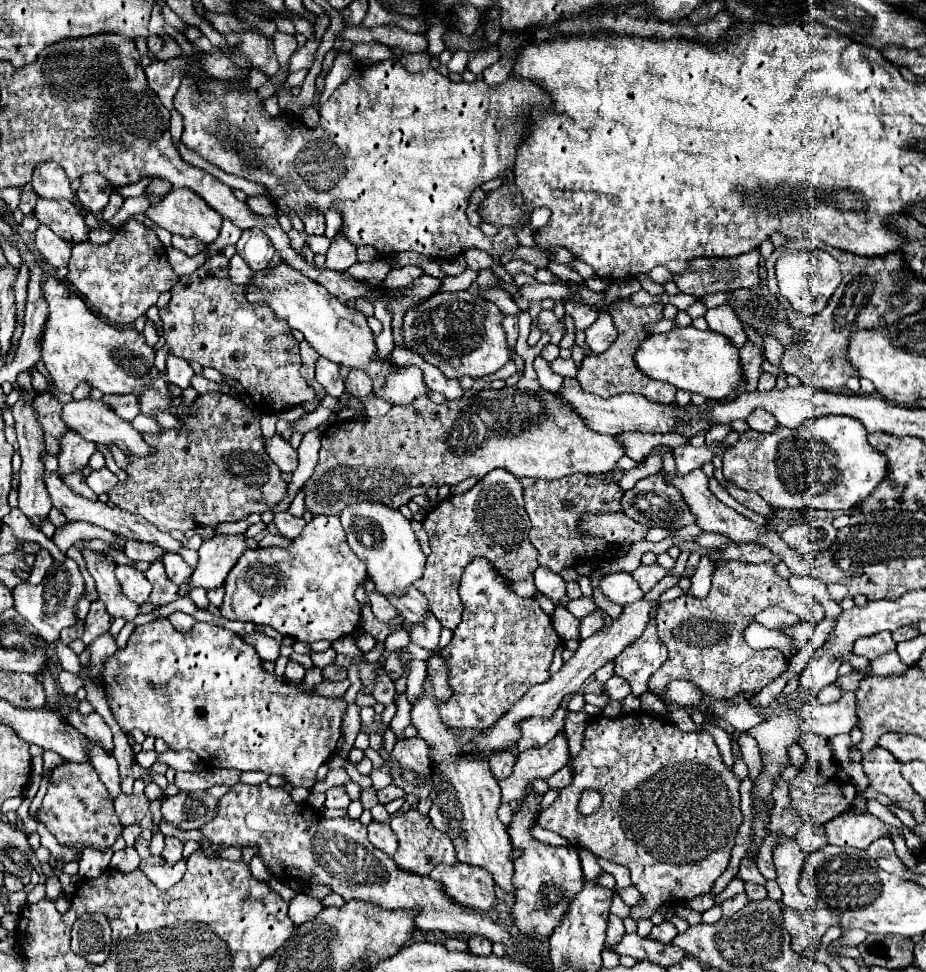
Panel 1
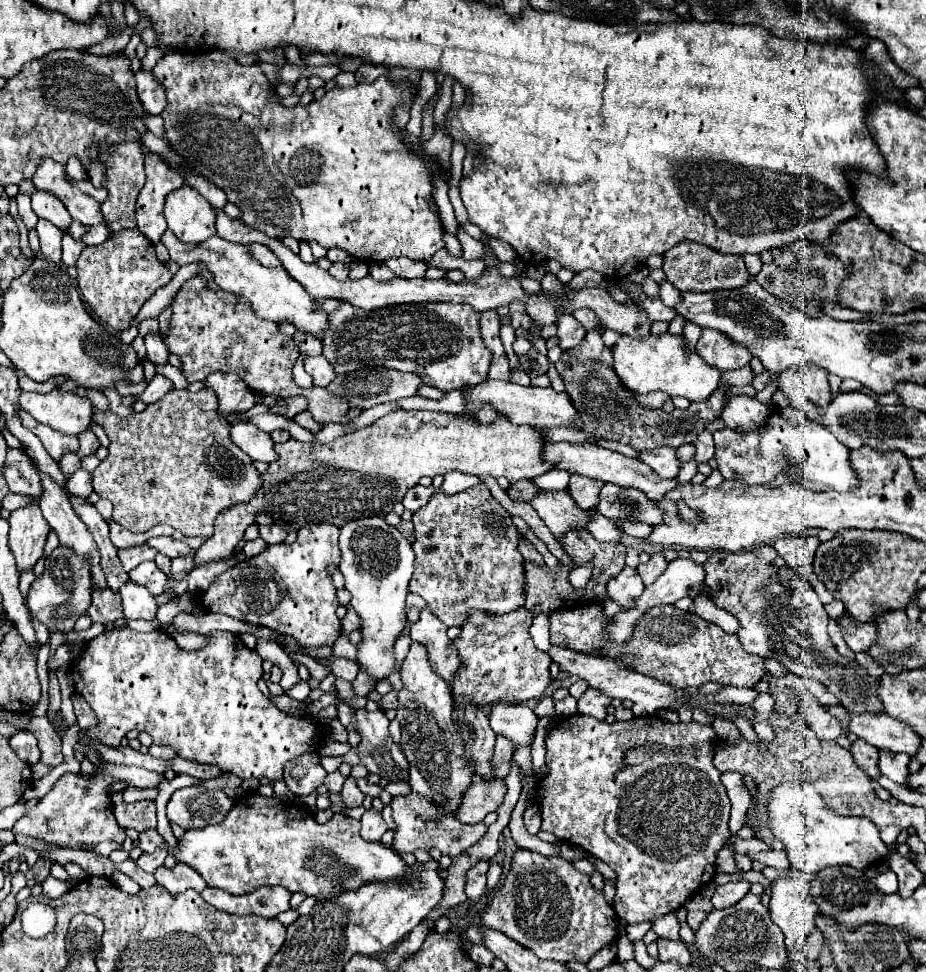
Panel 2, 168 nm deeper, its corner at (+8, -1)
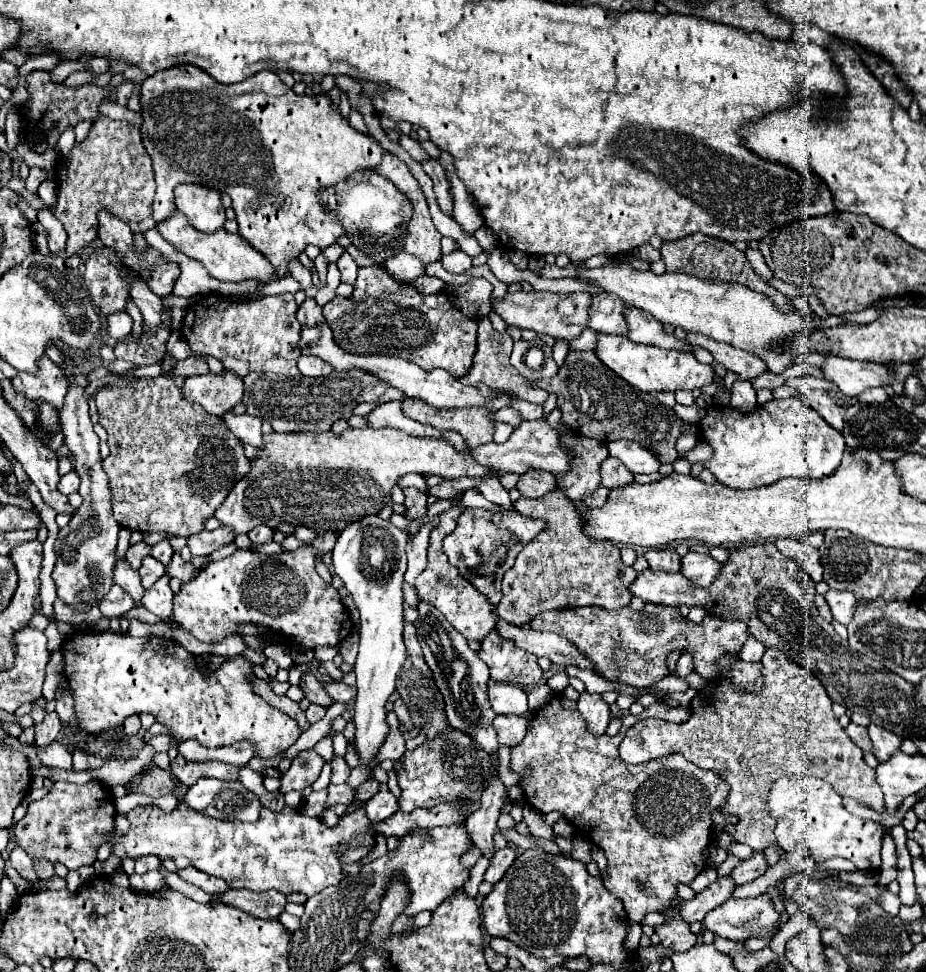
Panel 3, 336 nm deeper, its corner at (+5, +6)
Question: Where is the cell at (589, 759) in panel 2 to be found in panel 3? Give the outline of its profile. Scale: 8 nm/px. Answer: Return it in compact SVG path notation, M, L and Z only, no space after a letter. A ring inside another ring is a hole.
M553 696L541 710L537 710L537 714L535 714L535 718L533 718L533 724L531 724L527 736L523 738L523 742L511 748L511 764L509 764L509 766L511 766L511 772L523 774L521 780L519 780L517 784L521 786L521 790L523 790L527 802L529 802L533 808L537 808L539 812L543 812L543 814L553 812L553 810L561 812L561 814L579 830L581 836L589 838L593 844L597 844L597 846L605 852L605 856L607 856L607 876L603 876L603 882L605 882L607 890L611 890L611 894L615 894L615 896L623 902L625 912L627 912L627 916L629 916L631 922L641 922L645 914L649 914L649 912L659 912L659 910L665 910L667 906L671 906L671 904L677 900L677 890L675 890L675 886L677 886L679 882L689 884L689 882L707 866L707 864L705 864L703 852L705 852L705 848L707 848L709 842L711 842L711 812L715 812L717 808L721 808L721 804L723 804L725 798L727 798L729 786L727 786L727 782L723 782L723 778L721 778L719 774L715 774L715 772L711 772L711 770L703 770L703 768L691 764L689 760L685 760L685 758L679 756L679 754L661 756L661 758L655 758L655 760L649 760L649 762L643 762L643 764L635 764L635 766L633 766L633 764L627 764L627 762L623 762L621 756L619 756L619 742L623 740L625 732L627 732L635 722L639 722L639 720L643 720L643 718L661 718L661 720L669 720L669 722L685 722L689 716L691 716L691 710L685 708L685 706L671 708L671 706L663 704L663 702L657 702L657 704L649 706L649 708L645 708L639 716L631 716L631 714L629 714L627 718L623 718L623 724L621 724L621 730L619 730L617 736L613 736L613 738L607 736L607 734L605 734L605 736L591 736L591 734L587 732L587 728L585 728L583 718L579 716L577 702L573 702L573 700L569 700L569 698L563 698L563 696Z

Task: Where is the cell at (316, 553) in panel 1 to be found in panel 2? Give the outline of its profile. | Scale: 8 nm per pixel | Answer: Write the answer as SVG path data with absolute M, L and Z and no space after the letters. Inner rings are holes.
M312 523L298 531L294 543L266 545L262 553L218 575L202 595L202 607L290 635L302 647L332 645L342 633L342 623L336 617L336 587L328 571L330 565L336 569L340 565L338 533L336 525Z

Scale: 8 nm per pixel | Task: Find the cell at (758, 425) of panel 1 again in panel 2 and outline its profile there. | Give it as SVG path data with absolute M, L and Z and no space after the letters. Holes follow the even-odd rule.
M732 395L720 417L734 431L756 431L768 421L770 413L772 413L772 407L760 403L754 397Z

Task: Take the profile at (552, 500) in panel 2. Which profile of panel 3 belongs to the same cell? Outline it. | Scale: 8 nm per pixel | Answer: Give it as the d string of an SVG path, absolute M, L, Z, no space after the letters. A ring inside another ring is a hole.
M529 470L527 474L521 474L517 480L517 490L521 496L539 498L551 490L555 490L555 478L547 474L545 470Z

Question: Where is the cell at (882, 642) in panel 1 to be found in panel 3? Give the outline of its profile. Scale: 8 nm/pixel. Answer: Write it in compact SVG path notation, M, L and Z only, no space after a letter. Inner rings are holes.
M829 588L829 590L827 590L827 594L825 594L825 600L827 600L829 608L831 608L833 618L835 618L837 622L841 622L841 624L845 624L845 626L847 626L847 624L851 622L853 612L855 612L855 602L857 602L855 594Z

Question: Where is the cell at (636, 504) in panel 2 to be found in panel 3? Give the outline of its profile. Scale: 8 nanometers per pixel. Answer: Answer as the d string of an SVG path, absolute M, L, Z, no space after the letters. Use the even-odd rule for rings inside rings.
M607 456L603 464L599 466L601 474L601 484L607 488L623 488L629 482L633 482L633 474L613 456Z

